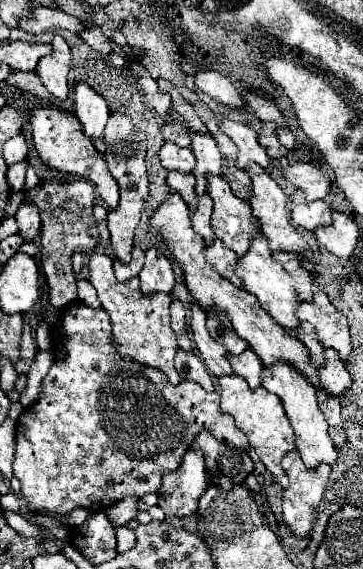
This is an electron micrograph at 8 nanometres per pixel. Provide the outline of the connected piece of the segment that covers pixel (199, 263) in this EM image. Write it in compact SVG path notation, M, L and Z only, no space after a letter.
M170 192L166 202L158 206L158 210L152 214L152 228L154 232L158 232L166 246L172 250L174 260L178 262L178 266L184 270L184 282L190 290L190 294L198 300L198 304L208 312L208 310L216 310L216 312L226 312L232 320L232 326L236 330L236 334L246 340L250 344L250 348L258 354L258 358L262 360L264 366L272 366L274 362L290 362L292 366L296 366L316 388L320 388L318 382L318 372L316 368L310 364L308 358L308 350L306 346L302 346L302 342L298 342L296 338L288 336L284 332L284 328L280 324L276 324L268 312L264 312L258 306L258 300L242 290L236 288L234 284L230 284L228 280L224 280L218 272L212 270L212 266L206 262L204 258L204 240L192 230L192 222L190 222L190 210L186 208L186 204L182 202L182 198L176 192Z

